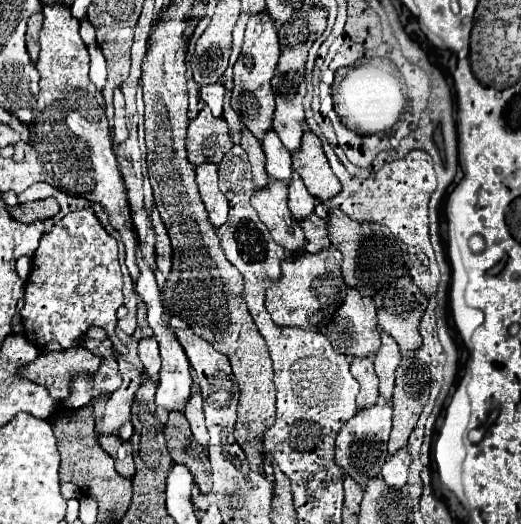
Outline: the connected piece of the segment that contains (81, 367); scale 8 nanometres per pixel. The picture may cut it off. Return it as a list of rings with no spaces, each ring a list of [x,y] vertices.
[[[86,348],[40,352],[38,358],[18,370],[18,376],[46,386],[54,400],[66,400],[70,396],[70,384],[76,376],[94,376],[102,364],[100,356],[94,356]]]

